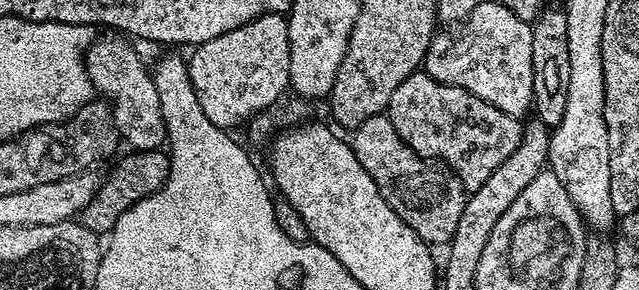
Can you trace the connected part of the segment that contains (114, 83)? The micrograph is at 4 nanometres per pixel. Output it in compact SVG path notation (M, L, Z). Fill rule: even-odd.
M113 33L106 35L109 35L106 39L94 38L91 46L85 50L85 68L93 83L93 90L113 108L113 123L117 126L120 142L124 146L126 143L134 152L160 150L168 135L162 102L147 63L145 67L128 38Z

